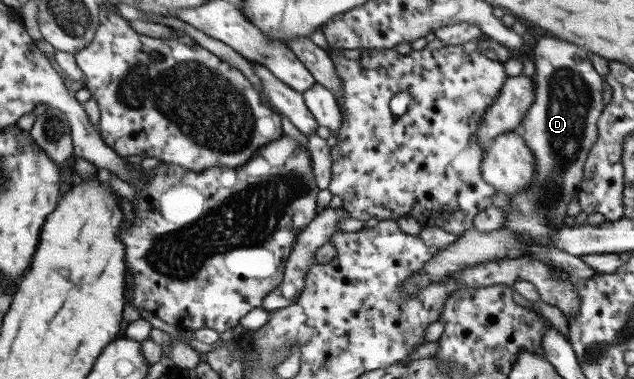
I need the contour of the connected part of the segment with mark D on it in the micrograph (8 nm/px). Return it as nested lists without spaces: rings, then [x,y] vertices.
[[[535,37],[535,44],[528,47],[526,58],[535,65],[534,98],[532,104],[527,108],[519,125],[518,132],[523,138],[527,149],[533,154],[536,165],[532,182],[512,195],[507,195],[510,199],[501,209],[504,211],[504,223],[499,230],[511,230],[516,238],[524,245],[521,258],[541,261],[550,268],[566,272],[571,281],[587,279],[595,275],[591,267],[587,267],[581,259],[567,253],[567,251],[555,248],[548,235],[550,231],[559,229],[566,216],[567,203],[573,194],[577,193],[578,183],[582,178],[583,162],[588,154],[588,149],[596,140],[596,119],[604,108],[601,104],[601,76],[594,70],[588,52],[581,47],[577,47],[559,39],[549,39],[549,37]]]

